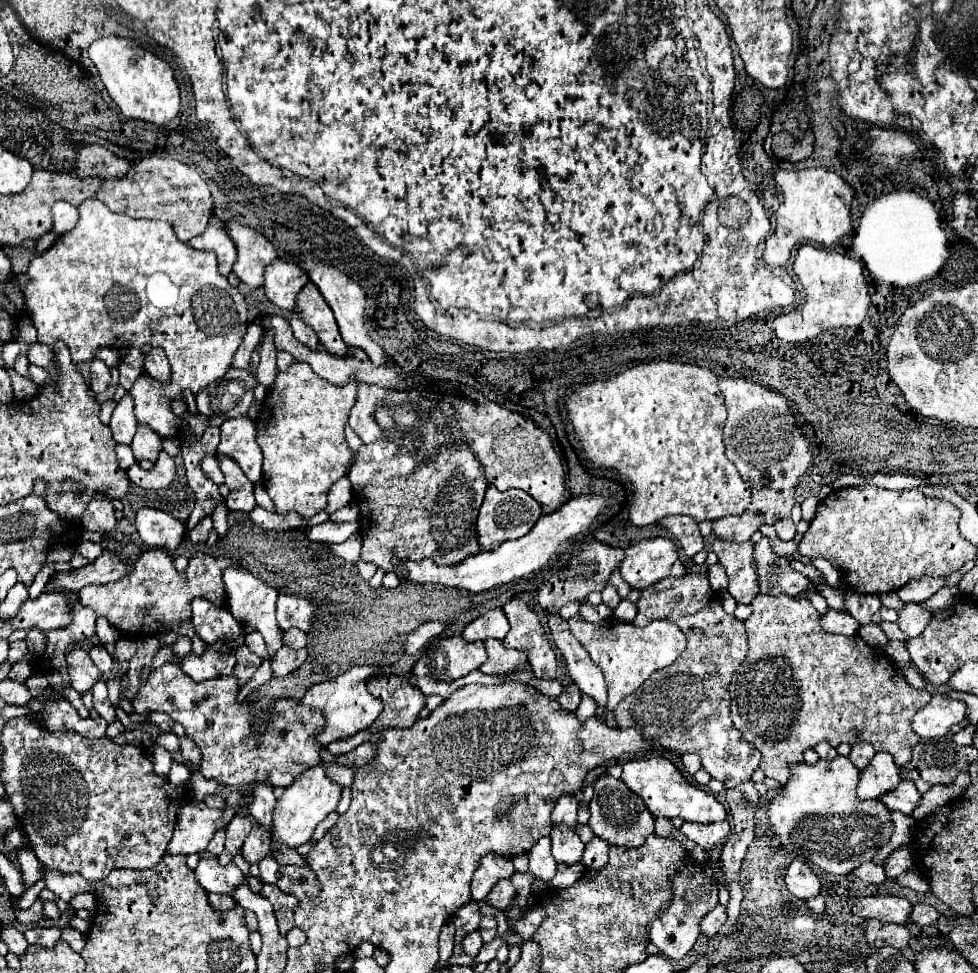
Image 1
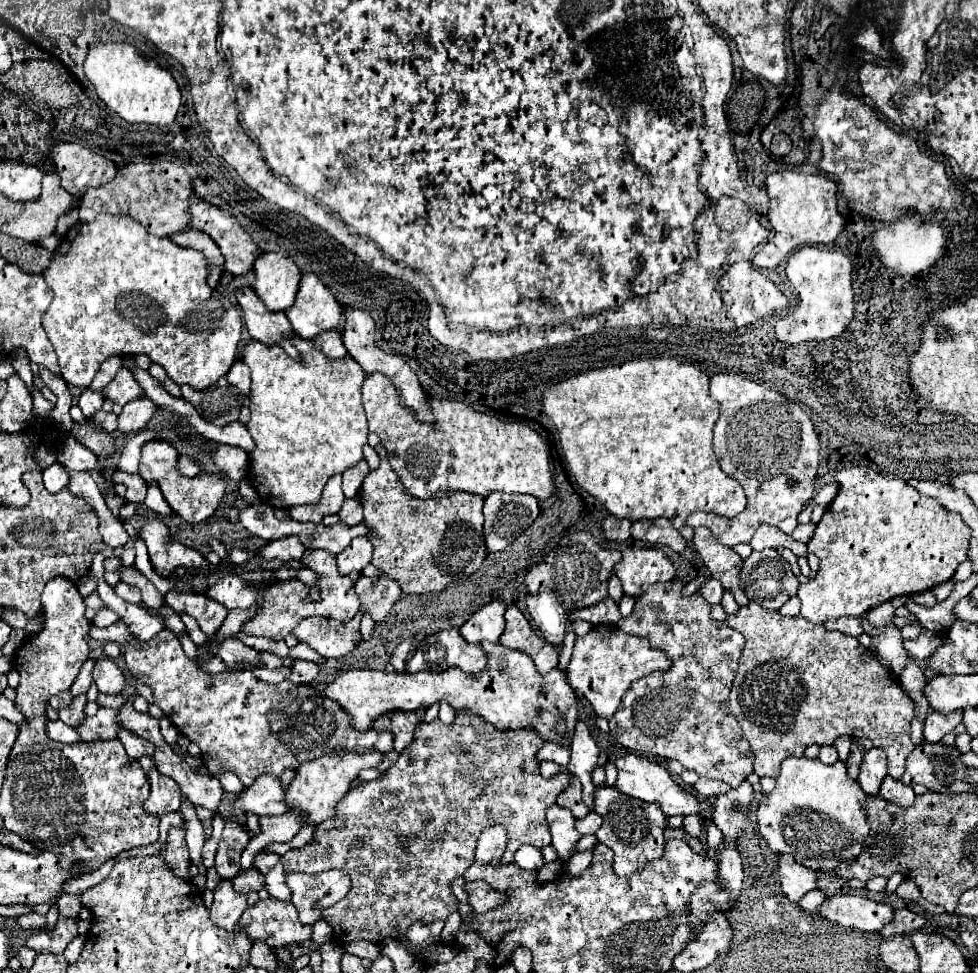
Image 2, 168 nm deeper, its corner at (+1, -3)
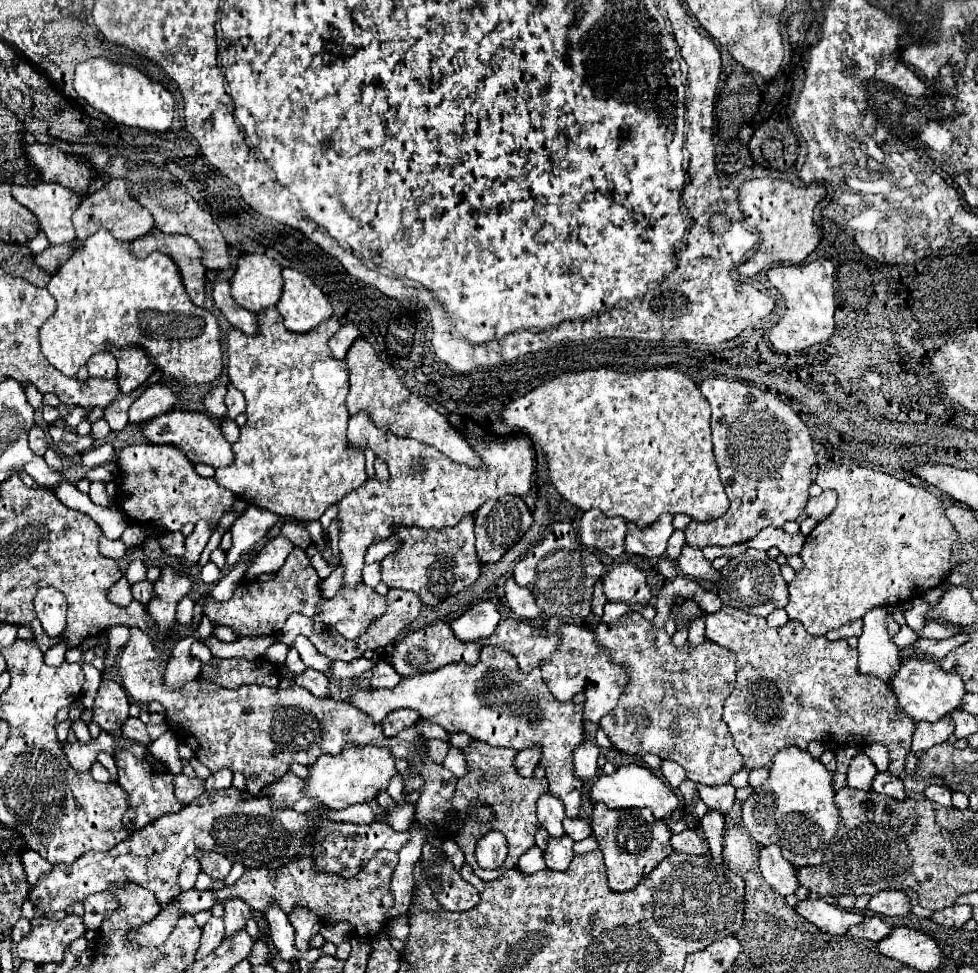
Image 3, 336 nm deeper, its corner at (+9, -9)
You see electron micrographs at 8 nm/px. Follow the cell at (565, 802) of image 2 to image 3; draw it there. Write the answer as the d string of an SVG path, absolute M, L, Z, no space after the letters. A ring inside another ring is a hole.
M483 647L481 649L481 657L477 665L465 665L465 663L457 663L457 665L445 665L433 673L421 673L415 677L403 677L401 683L393 689L369 689L369 691L357 691L355 695L351 695L351 705L355 705L357 709L365 711L371 719L383 721L385 715L389 715L395 709L413 709L421 715L421 719L431 721L441 725L447 733L467 733L473 739L479 739L491 747L509 747L515 751L523 751L527 747L541 747L541 759L539 765L545 769L545 777L549 781L549 791L553 795L557 795L563 805L565 805L565 813L567 817L577 817L579 813L579 805L581 805L581 791L583 791L583 783L581 779L575 781L575 769L573 769L573 751L585 741L585 729L583 729L583 703L585 703L585 695L579 693L575 695L571 701L557 701L551 691L547 689L547 685L541 679L541 671L533 669L531 673L521 673L517 659L501 649L501 647ZM523 697L525 699L519 699ZM523 703L529 703L533 707L523 709Z

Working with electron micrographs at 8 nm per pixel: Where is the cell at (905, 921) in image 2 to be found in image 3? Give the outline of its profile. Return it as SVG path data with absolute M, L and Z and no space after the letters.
M867 915L859 925L849 927L847 935L851 937L861 937L861 939L869 939L869 941L881 941L883 937L887 937L891 933L891 925L887 921L883 921L879 915Z

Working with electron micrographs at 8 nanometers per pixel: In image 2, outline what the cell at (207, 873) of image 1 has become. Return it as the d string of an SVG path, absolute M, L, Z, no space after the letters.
M221 879L215 887L211 921L227 931L233 931L241 913L247 909L247 895L233 889L231 879Z

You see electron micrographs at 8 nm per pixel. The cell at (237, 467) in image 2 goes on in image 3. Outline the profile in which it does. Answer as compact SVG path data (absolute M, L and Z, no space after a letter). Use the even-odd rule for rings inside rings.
M169 411L165 415L153 417L147 423L141 423L141 433L157 445L163 443L171 443L177 447L183 447L185 455L189 457L191 463L205 463L211 467L223 467L229 465L233 461L233 453L231 453L231 445L225 441L221 427L217 421L213 421L207 413L197 413L197 411ZM187 435L191 435L187 439Z

